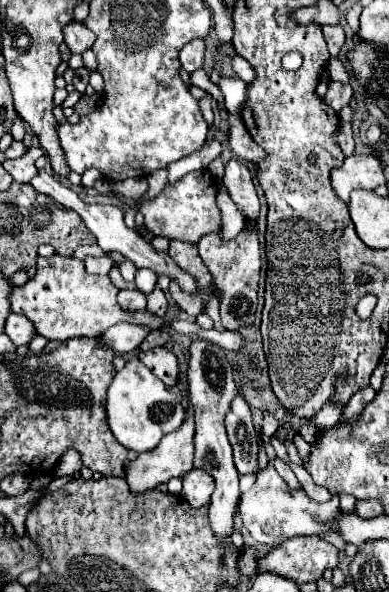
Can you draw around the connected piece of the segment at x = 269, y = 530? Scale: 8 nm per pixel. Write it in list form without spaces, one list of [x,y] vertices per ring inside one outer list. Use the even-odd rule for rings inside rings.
[[[264,413],[264,425],[262,425],[262,437],[265,443],[265,451],[269,457],[270,463],[264,471],[258,473],[258,479],[254,487],[246,493],[240,495],[238,503],[238,513],[242,517],[244,527],[250,531],[250,535],[264,545],[276,547],[284,539],[296,537],[296,535],[328,535],[332,533],[332,519],[338,515],[338,497],[330,499],[328,503],[314,503],[310,501],[302,491],[290,491],[288,485],[282,481],[282,477],[276,473],[272,460],[275,458],[275,450],[270,444],[270,437],[278,429],[276,419],[270,413]]]

